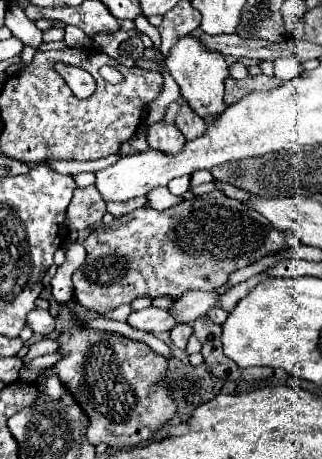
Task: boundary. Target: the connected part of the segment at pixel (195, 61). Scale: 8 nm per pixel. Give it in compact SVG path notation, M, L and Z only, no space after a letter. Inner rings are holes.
M193 35L179 37L177 43L171 47L169 57L165 59L165 67L175 77L175 81L181 87L181 95L189 109L197 113L199 117L215 117L225 111L223 103L223 81L229 77L229 63L225 61L225 55L219 51L211 51Z

